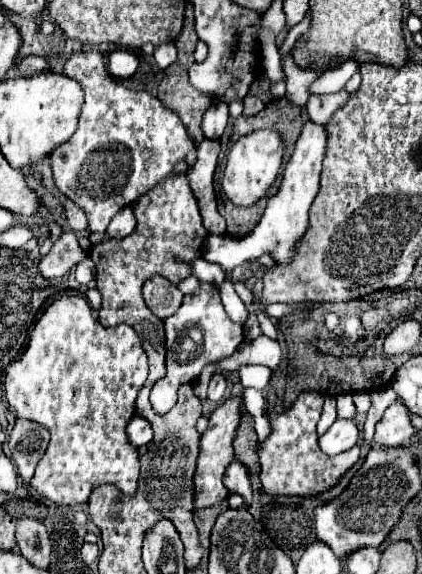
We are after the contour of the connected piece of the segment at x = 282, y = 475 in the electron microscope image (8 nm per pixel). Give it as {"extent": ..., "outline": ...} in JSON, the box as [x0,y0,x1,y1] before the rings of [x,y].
{"extent":[260,390,360,496],"outline":[[[304,390],[296,402],[280,414],[280,418],[272,420],[272,434],[270,438],[260,444],[260,482],[266,494],[298,494],[310,496],[320,494],[334,486],[338,478],[358,460],[360,448],[354,446],[338,456],[326,456],[318,448],[318,434],[316,424],[322,414],[324,398],[316,390]]]}

